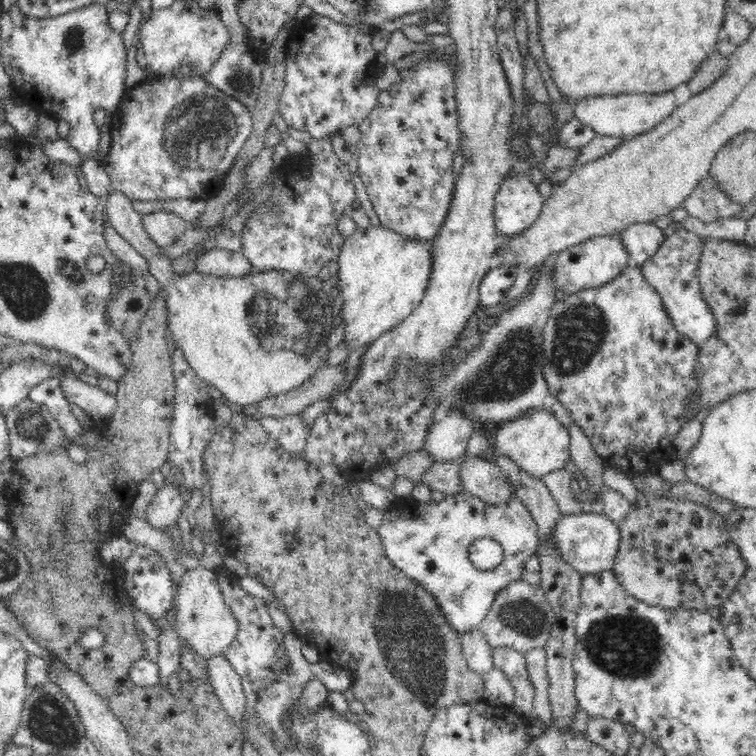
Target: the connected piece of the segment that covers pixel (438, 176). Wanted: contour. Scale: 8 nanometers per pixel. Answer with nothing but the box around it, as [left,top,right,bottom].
[355,56,461,241]

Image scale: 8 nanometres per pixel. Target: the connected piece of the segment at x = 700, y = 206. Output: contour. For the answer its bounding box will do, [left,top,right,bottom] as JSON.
[681,176,743,224]

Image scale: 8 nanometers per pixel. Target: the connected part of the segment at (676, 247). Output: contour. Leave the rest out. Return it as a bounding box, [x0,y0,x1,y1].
[641,229,716,346]

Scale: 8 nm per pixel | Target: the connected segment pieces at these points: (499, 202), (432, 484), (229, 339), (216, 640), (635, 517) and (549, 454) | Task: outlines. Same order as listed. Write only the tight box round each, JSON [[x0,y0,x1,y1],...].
[[494,171,545,238],[422,461,463,495],[105,189,346,406],[171,566,239,659],[611,496,749,611],[494,409,571,479]]

